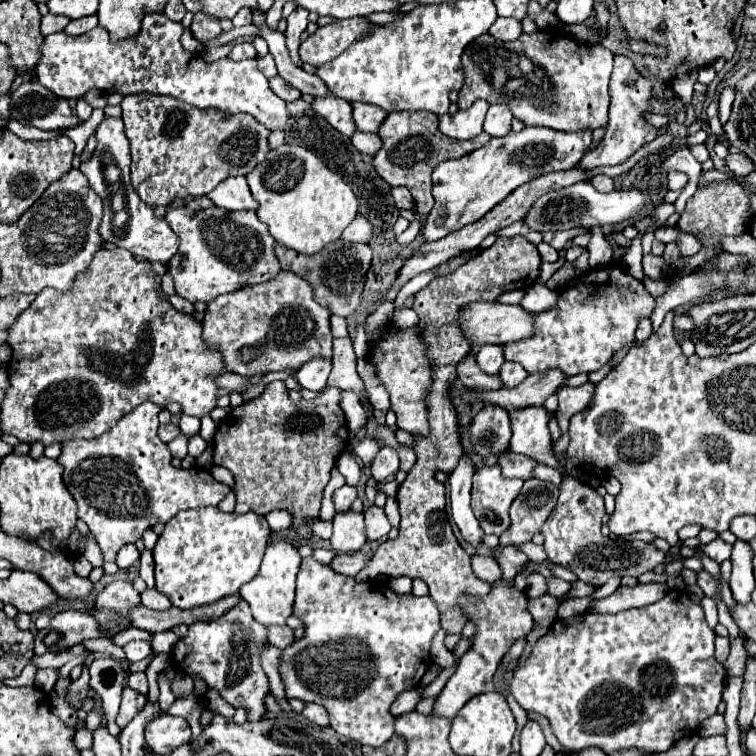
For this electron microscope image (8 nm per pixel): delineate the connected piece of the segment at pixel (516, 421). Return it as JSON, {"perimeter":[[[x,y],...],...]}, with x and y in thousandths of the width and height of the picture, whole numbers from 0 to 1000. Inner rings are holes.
{"perimeter":[[[717,536],[675,544],[677,560],[675,591],[680,599],[690,599],[696,604],[704,604],[714,612],[738,620],[738,607],[730,599],[730,581],[725,570],[728,554],[730,549]]]}

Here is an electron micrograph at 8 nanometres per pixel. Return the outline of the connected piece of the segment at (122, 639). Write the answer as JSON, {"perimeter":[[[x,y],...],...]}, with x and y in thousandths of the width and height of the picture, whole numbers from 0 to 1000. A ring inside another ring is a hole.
{"perimeter":[[[173,829],[149,843],[148,849],[156,856],[164,856],[167,851],[175,847],[200,848],[201,840],[196,835]]]}

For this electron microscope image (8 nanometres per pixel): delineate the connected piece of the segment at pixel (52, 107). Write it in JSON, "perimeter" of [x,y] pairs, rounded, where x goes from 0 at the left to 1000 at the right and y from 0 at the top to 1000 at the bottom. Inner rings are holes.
{"perimeter":[[[48,107],[29,110],[19,123],[13,123],[13,128],[13,155],[26,163],[45,165],[58,173],[106,165],[106,157],[98,152],[93,136],[74,128]]]}

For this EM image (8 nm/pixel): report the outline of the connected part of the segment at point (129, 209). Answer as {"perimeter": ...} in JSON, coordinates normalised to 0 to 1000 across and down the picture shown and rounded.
{"perimeter":[[[138,155],[138,160],[127,171],[127,200],[122,210],[106,218],[108,229],[116,234],[122,250],[138,266],[138,287],[132,295],[132,311],[138,319],[151,321],[153,327],[169,329],[177,340],[190,340],[193,345],[222,348],[235,329],[235,311],[222,300],[217,290],[206,290],[201,274],[190,271],[172,245],[172,197],[169,184],[164,179],[161,157]]]}

